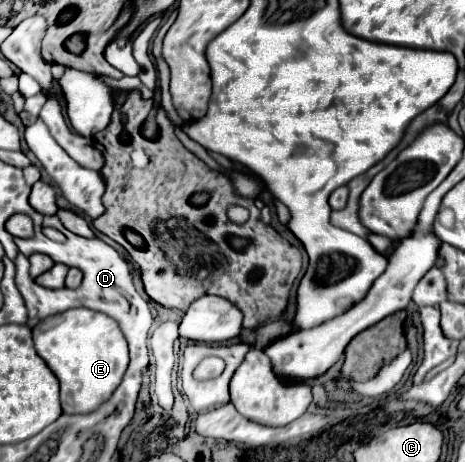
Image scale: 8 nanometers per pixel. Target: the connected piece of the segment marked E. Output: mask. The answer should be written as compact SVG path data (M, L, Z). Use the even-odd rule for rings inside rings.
M87 307L41 319L33 327L33 341L37 353L61 383L61 409L69 415L85 415L103 405L121 383L129 363L127 341L117 321L105 313L89 311Z

